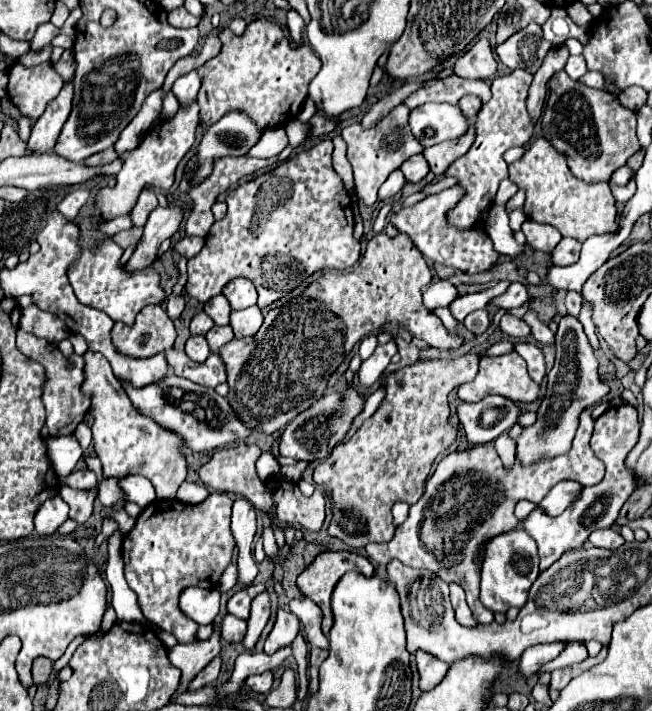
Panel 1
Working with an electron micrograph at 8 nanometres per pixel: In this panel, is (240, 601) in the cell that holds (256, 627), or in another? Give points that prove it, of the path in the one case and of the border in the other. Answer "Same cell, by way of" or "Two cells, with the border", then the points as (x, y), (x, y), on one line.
Two cells, with the border (247, 621), (250, 616), (253, 600), (261, 592), (265, 591)

